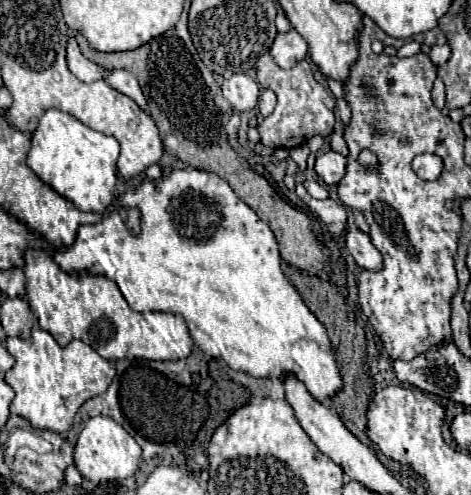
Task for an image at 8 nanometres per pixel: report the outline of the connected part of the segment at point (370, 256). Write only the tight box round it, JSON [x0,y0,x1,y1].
[345,229,383,271]

